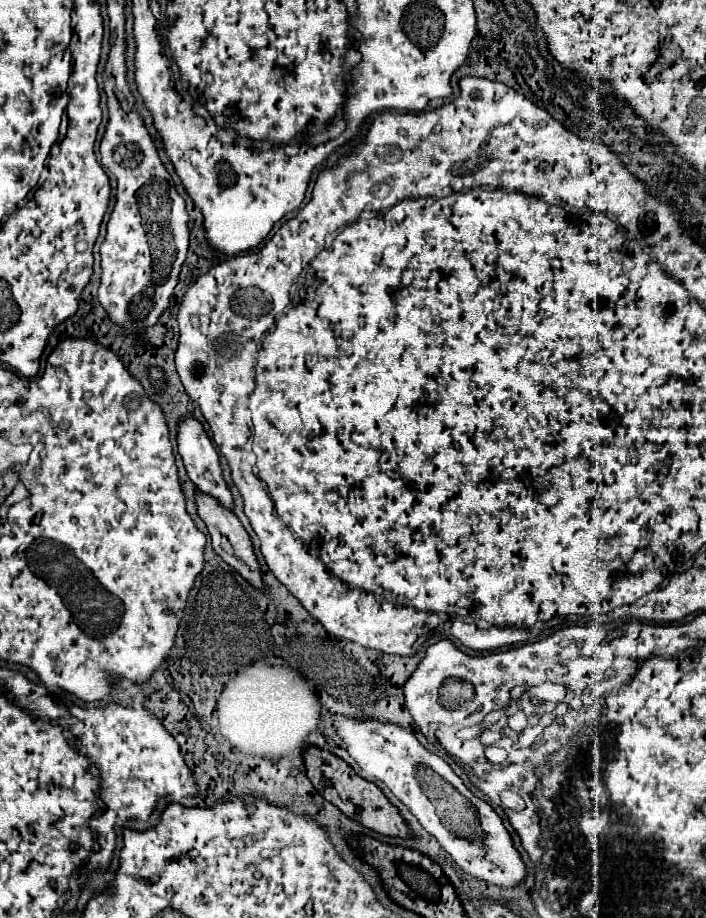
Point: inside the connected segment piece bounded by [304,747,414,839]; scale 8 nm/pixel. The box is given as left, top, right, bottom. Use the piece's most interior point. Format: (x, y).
(361, 800)

